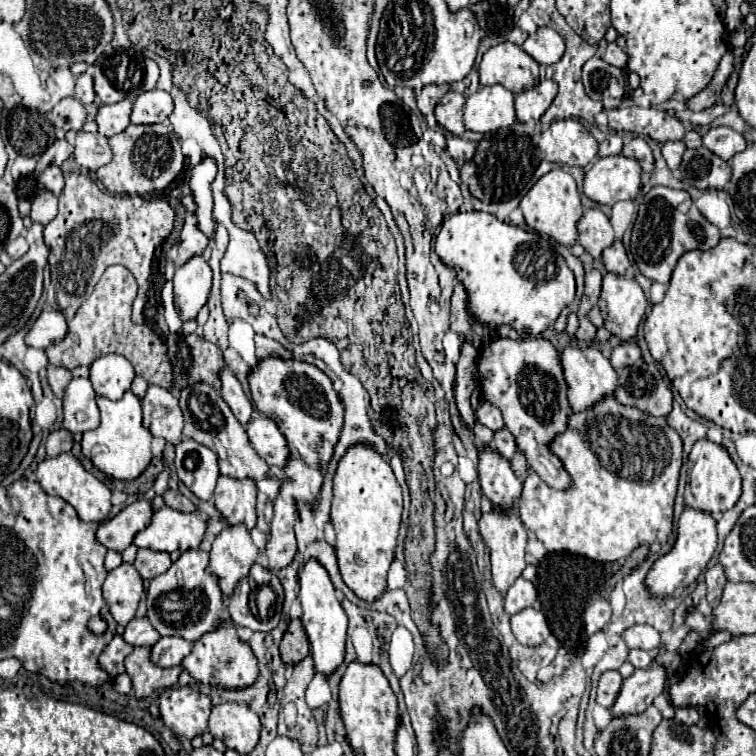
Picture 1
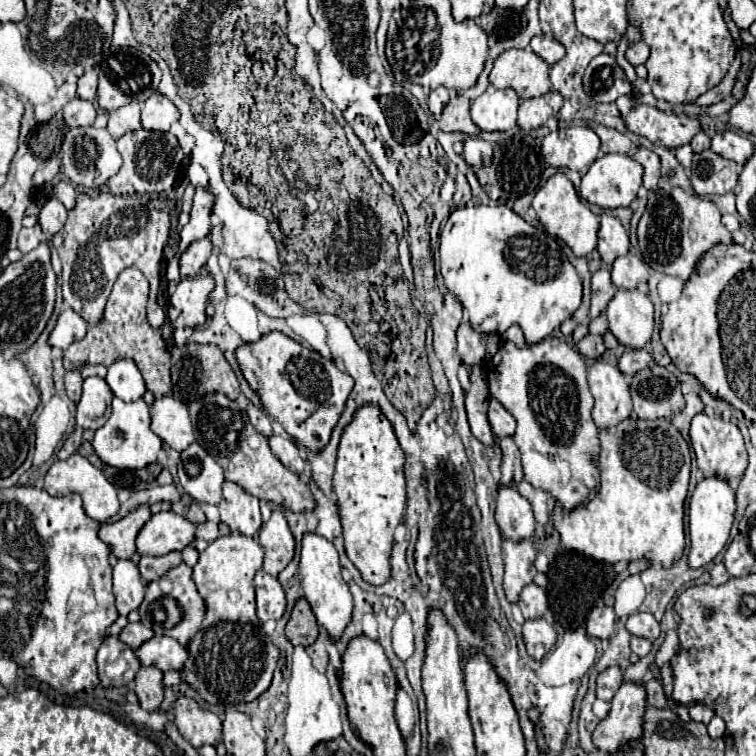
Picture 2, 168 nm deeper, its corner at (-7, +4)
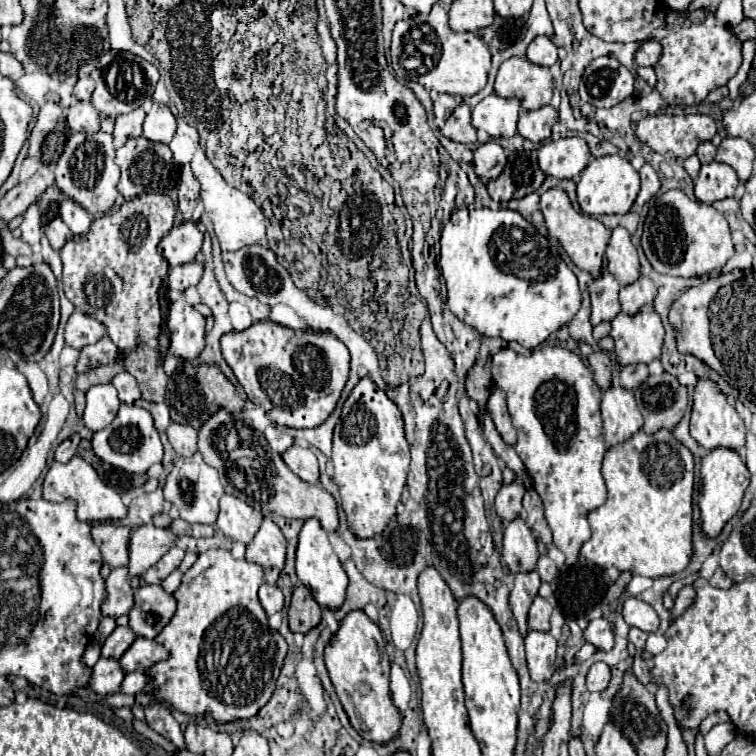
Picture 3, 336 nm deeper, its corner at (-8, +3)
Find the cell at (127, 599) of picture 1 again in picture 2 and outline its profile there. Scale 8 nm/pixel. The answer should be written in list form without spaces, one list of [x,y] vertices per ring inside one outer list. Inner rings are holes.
[[[131,559],[119,561],[113,567],[113,595],[119,615],[129,615],[129,611],[139,609],[147,585],[143,583],[137,565]]]

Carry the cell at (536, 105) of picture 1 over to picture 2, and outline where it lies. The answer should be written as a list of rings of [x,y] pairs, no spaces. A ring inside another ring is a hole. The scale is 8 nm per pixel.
[[[551,89],[549,93],[545,93],[543,97],[531,97],[531,99],[523,99],[519,105],[519,117],[517,117],[517,125],[523,131],[531,131],[541,127],[549,117],[553,117],[563,105],[563,97],[559,97],[559,93],[555,93],[555,89]]]

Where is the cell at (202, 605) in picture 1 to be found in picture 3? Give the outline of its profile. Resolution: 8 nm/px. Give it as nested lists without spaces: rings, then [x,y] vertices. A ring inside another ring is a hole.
[[[142,586],[134,592],[134,606],[128,612],[128,628],[140,638],[154,638],[172,618],[176,602],[162,586]]]

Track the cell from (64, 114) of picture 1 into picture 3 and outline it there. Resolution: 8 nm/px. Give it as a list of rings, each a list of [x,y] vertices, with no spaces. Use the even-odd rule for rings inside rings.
[[[74,102],[68,112],[68,126],[72,132],[98,132],[98,110],[90,102]]]

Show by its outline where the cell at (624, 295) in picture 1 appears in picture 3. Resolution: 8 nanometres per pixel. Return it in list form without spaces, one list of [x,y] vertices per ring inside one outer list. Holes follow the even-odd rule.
[[[644,306],[636,316],[628,316],[620,312],[612,320],[612,332],[610,336],[614,338],[614,354],[620,366],[630,366],[630,364],[650,364],[652,360],[660,358],[662,346],[664,346],[664,326],[660,316],[654,312],[652,306]]]

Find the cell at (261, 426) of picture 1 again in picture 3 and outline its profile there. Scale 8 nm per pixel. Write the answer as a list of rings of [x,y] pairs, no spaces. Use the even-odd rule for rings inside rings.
[[[292,446],[288,452],[282,454],[286,466],[300,476],[302,480],[310,482],[310,484],[318,484],[320,482],[320,468],[318,468],[318,460],[314,456],[312,450],[302,448],[302,446]]]

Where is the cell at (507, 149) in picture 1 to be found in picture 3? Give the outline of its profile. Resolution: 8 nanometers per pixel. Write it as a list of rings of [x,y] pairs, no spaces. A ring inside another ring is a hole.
[[[526,152],[516,154],[512,160],[508,162],[500,178],[488,182],[488,194],[500,206],[504,206],[512,198],[524,198],[526,194],[538,190],[546,178]]]

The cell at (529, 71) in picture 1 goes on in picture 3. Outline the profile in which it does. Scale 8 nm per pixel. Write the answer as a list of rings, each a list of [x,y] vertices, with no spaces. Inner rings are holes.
[[[508,58],[502,62],[494,92],[502,98],[518,98],[524,110],[538,110],[552,100],[552,74],[526,58]]]

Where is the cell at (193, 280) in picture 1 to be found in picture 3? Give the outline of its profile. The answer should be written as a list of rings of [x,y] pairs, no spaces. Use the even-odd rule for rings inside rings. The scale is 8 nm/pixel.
[[[180,298],[168,314],[170,354],[182,360],[196,360],[204,350],[204,316]]]

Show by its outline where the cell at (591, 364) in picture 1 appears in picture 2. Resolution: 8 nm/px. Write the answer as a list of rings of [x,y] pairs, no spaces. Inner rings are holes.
[[[597,357],[595,363],[587,367],[587,381],[595,399],[591,415],[597,427],[617,425],[631,415],[629,381],[615,365]]]

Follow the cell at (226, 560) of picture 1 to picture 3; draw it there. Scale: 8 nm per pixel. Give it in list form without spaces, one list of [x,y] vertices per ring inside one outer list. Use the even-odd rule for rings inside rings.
[[[208,550],[198,556],[174,592],[176,614],[172,616],[172,622],[168,622],[168,626],[164,626],[164,630],[154,638],[154,642],[168,650],[168,658],[144,670],[150,678],[148,686],[152,686],[154,698],[164,700],[184,714],[200,718],[212,714],[216,724],[252,718],[262,706],[266,706],[276,688],[288,644],[282,636],[268,634],[268,618],[258,600],[260,584],[264,584],[262,568],[258,564],[232,558],[228,550]]]

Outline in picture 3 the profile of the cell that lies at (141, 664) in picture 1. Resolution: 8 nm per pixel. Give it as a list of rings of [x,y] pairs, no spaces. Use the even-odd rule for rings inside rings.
[[[152,704],[148,708],[144,708],[146,712],[146,722],[148,726],[158,732],[160,736],[164,736],[166,740],[170,740],[176,748],[184,748],[184,734],[180,724],[174,720],[174,716],[170,714],[170,710],[162,704]]]

